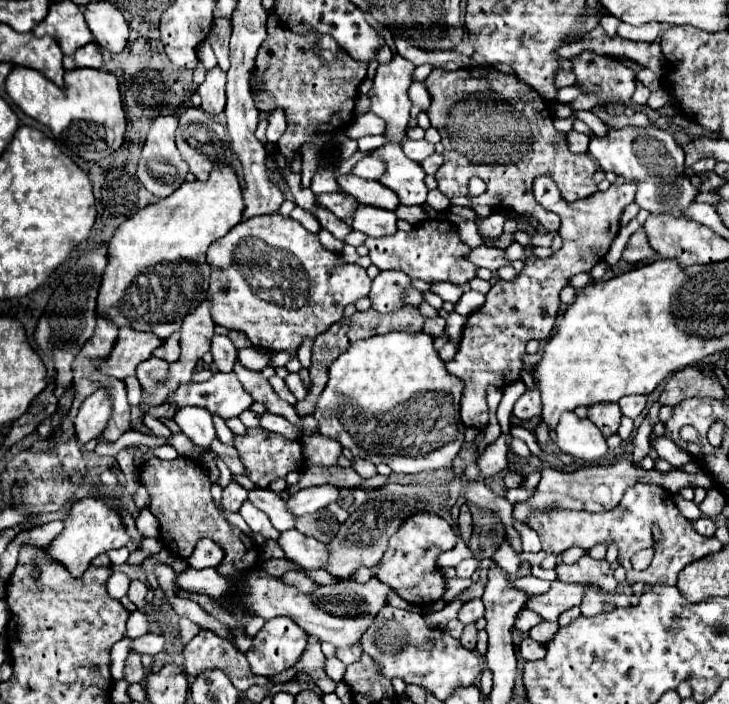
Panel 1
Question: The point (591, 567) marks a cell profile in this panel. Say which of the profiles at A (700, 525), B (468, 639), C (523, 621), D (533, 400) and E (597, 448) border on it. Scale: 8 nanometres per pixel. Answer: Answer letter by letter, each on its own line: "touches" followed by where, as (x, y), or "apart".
A: apart
B: apart
C: apart
D: apart
E: apart

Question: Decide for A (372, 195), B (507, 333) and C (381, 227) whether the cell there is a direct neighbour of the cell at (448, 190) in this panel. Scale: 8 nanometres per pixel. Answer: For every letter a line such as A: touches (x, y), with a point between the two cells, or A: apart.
A: apart
B: touches (560, 194)
C: apart

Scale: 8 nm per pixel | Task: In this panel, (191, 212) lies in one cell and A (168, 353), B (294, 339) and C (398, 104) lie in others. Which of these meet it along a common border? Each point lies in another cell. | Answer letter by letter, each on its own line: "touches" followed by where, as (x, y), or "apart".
A: touches (171, 334)
B: touches (207, 252)
C: apart

